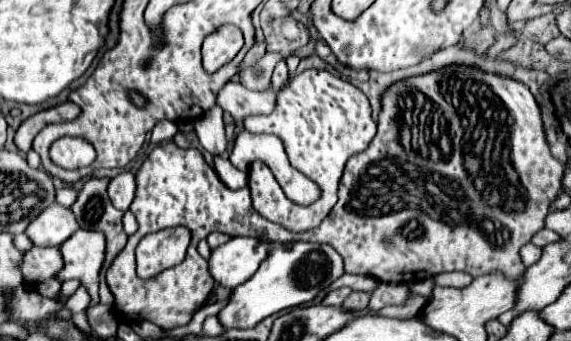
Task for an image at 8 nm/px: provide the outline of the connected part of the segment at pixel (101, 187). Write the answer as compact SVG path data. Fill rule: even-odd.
M90 178L90 180L86 180L84 186L82 186L82 190L80 190L80 194L78 194L78 198L76 198L76 202L74 202L74 206L72 206L70 210L72 210L74 216L78 218L80 228L98 230L98 232L106 234L106 262L104 262L104 266L102 266L102 270L100 270L100 304L112 306L112 304L114 304L114 296L112 296L110 288L106 286L104 274L106 274L106 270L110 268L112 260L124 250L128 236L126 236L126 232L122 230L122 216L124 216L124 212L118 210L118 208L114 208L112 202L110 202L110 198L108 198L108 182L110 182L110 178Z

